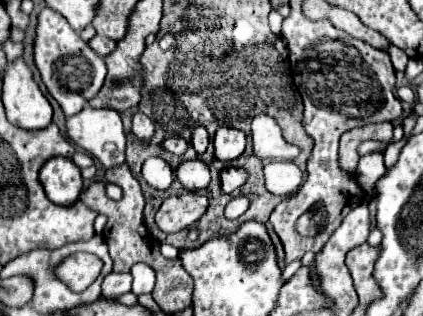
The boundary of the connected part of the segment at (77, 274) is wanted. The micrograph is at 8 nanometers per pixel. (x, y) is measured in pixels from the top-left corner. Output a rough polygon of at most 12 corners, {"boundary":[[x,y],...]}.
{"boundary":[[78,252],[55,269],[72,290],[85,290],[100,274],[95,255]]}

